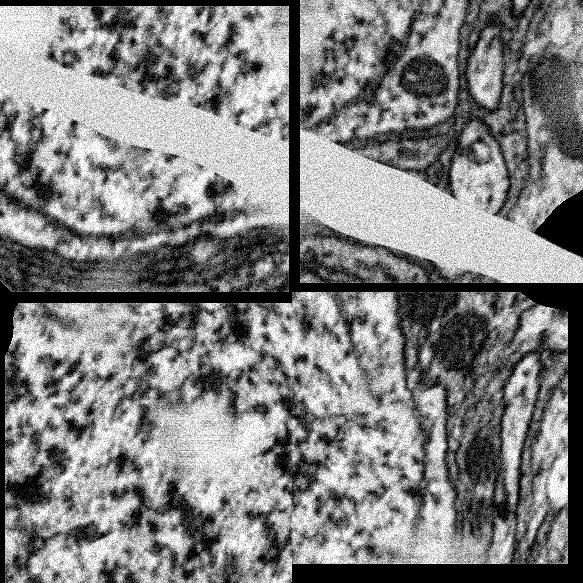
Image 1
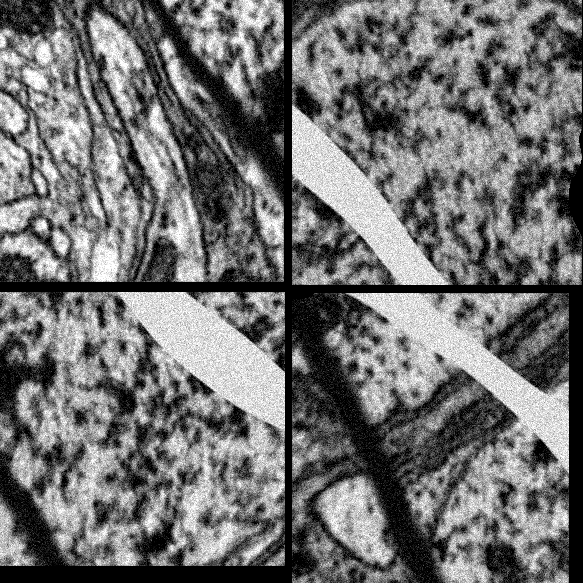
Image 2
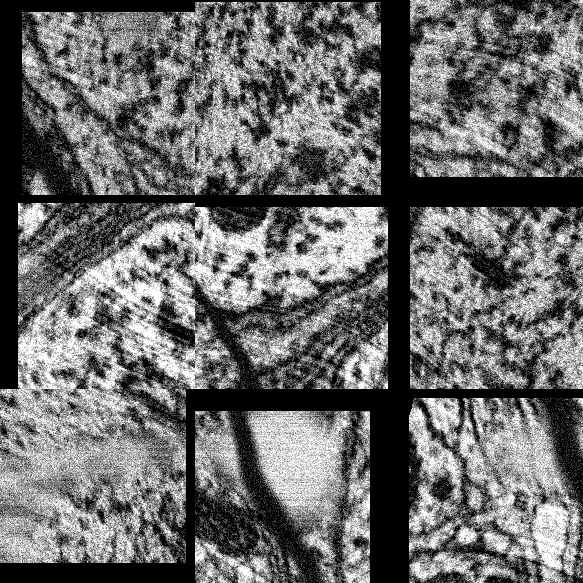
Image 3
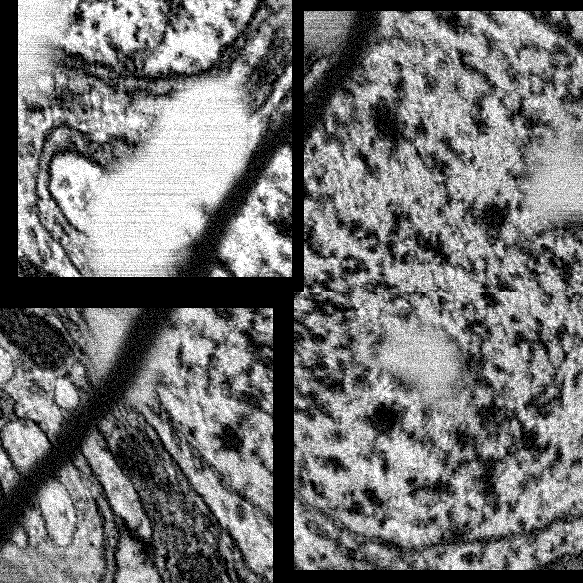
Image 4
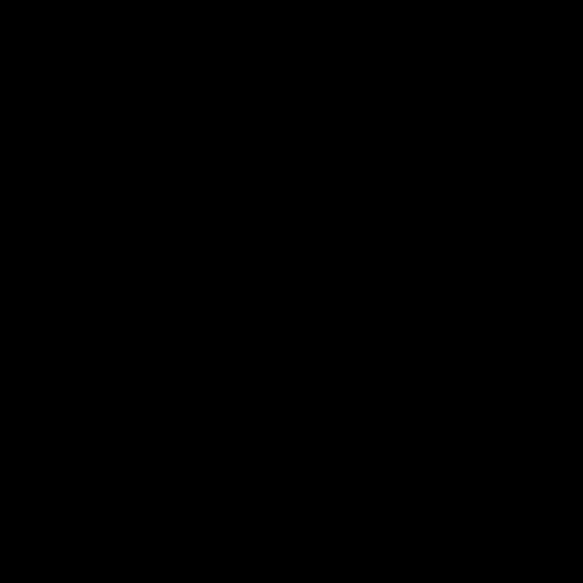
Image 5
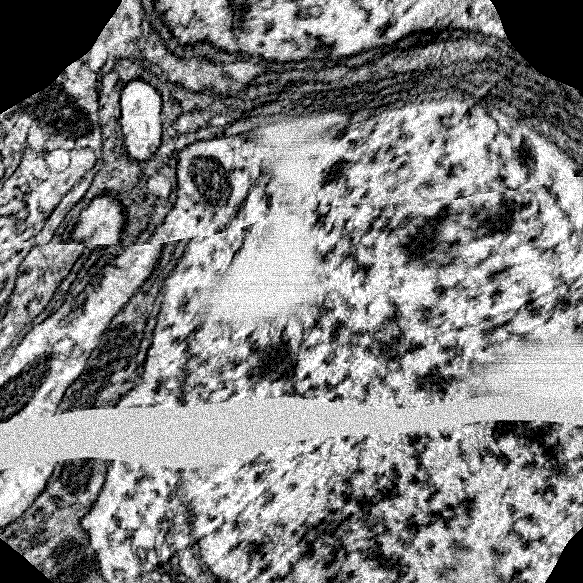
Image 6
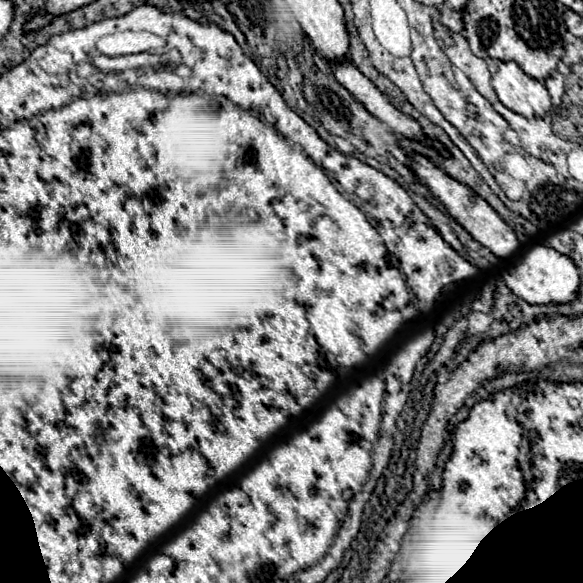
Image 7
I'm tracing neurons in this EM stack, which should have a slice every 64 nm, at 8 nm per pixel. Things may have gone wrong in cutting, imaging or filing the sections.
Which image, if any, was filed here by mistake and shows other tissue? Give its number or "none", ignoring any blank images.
none

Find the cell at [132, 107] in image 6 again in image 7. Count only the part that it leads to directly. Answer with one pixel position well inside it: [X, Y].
[546, 278]

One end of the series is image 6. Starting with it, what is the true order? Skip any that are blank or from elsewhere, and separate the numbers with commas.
6, 2, 3, 7, 4, 1

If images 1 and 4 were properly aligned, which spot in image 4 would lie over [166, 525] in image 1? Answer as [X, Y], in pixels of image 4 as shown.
[446, 238]

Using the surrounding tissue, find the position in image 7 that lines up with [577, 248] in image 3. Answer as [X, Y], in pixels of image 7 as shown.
[274, 416]

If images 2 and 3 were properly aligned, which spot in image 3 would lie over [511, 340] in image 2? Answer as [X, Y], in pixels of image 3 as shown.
[75, 214]

